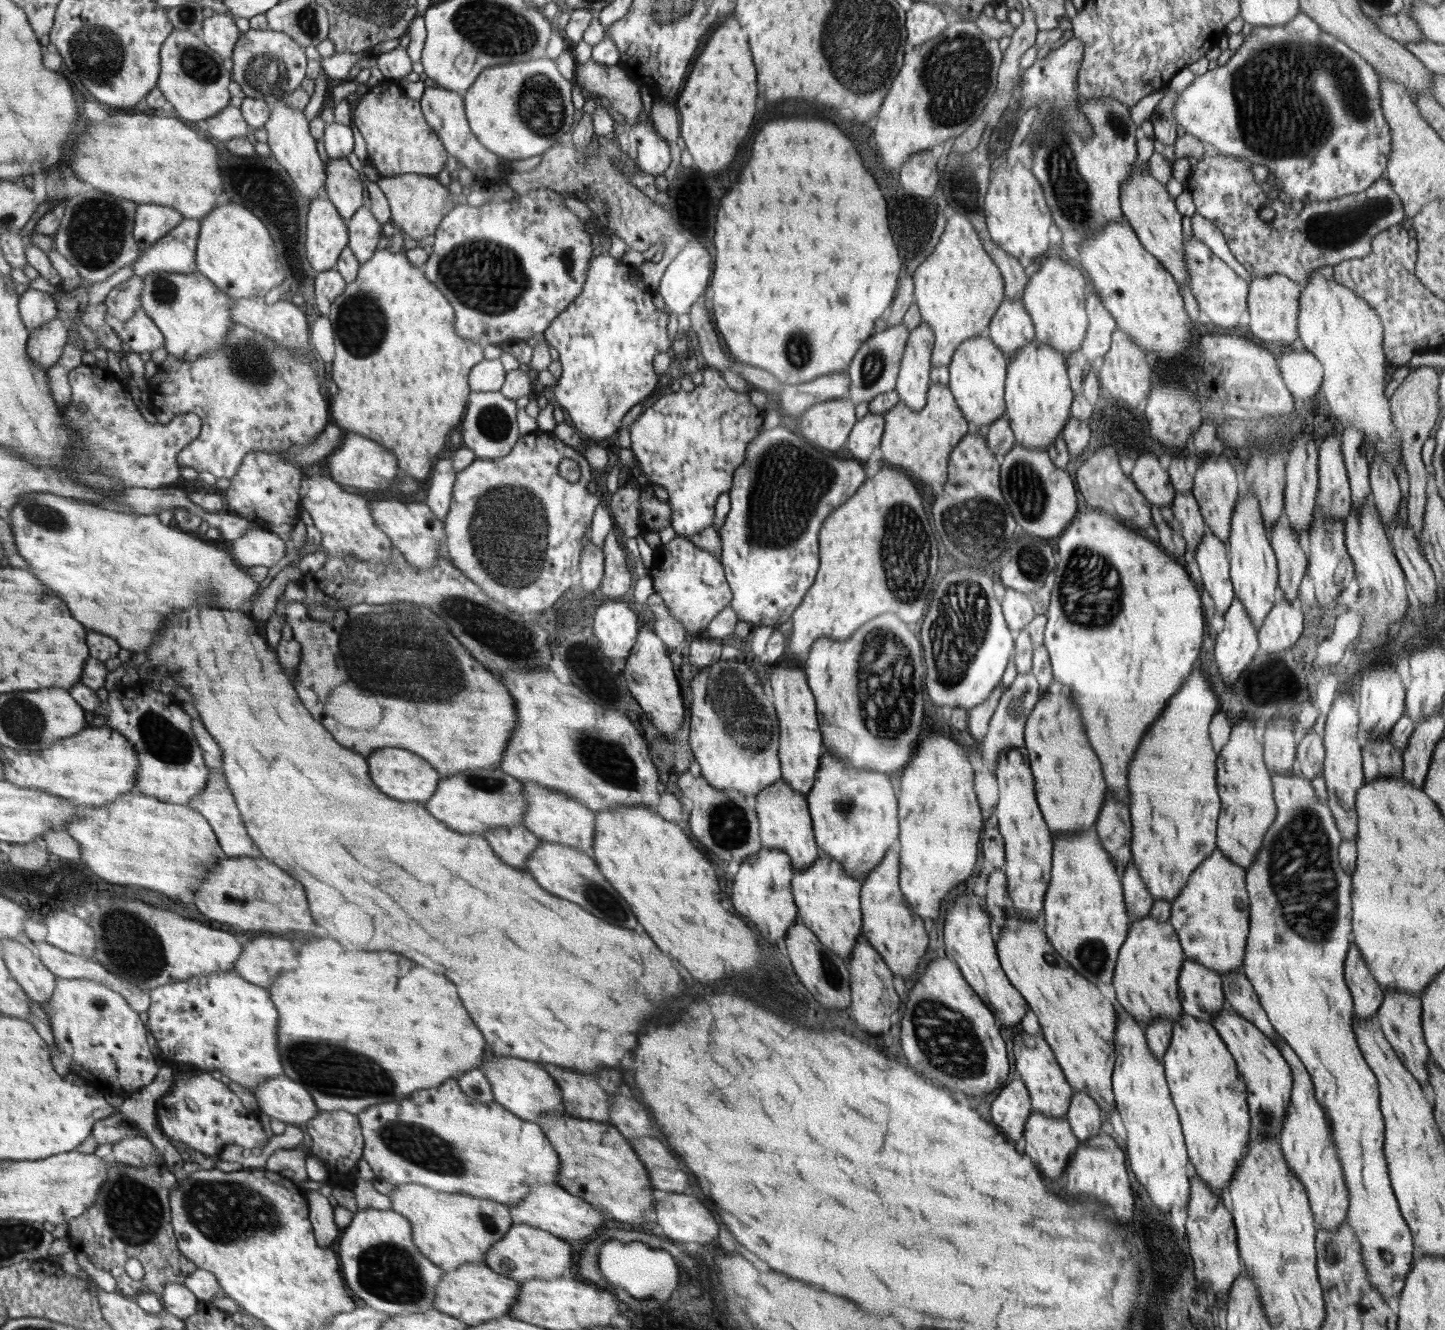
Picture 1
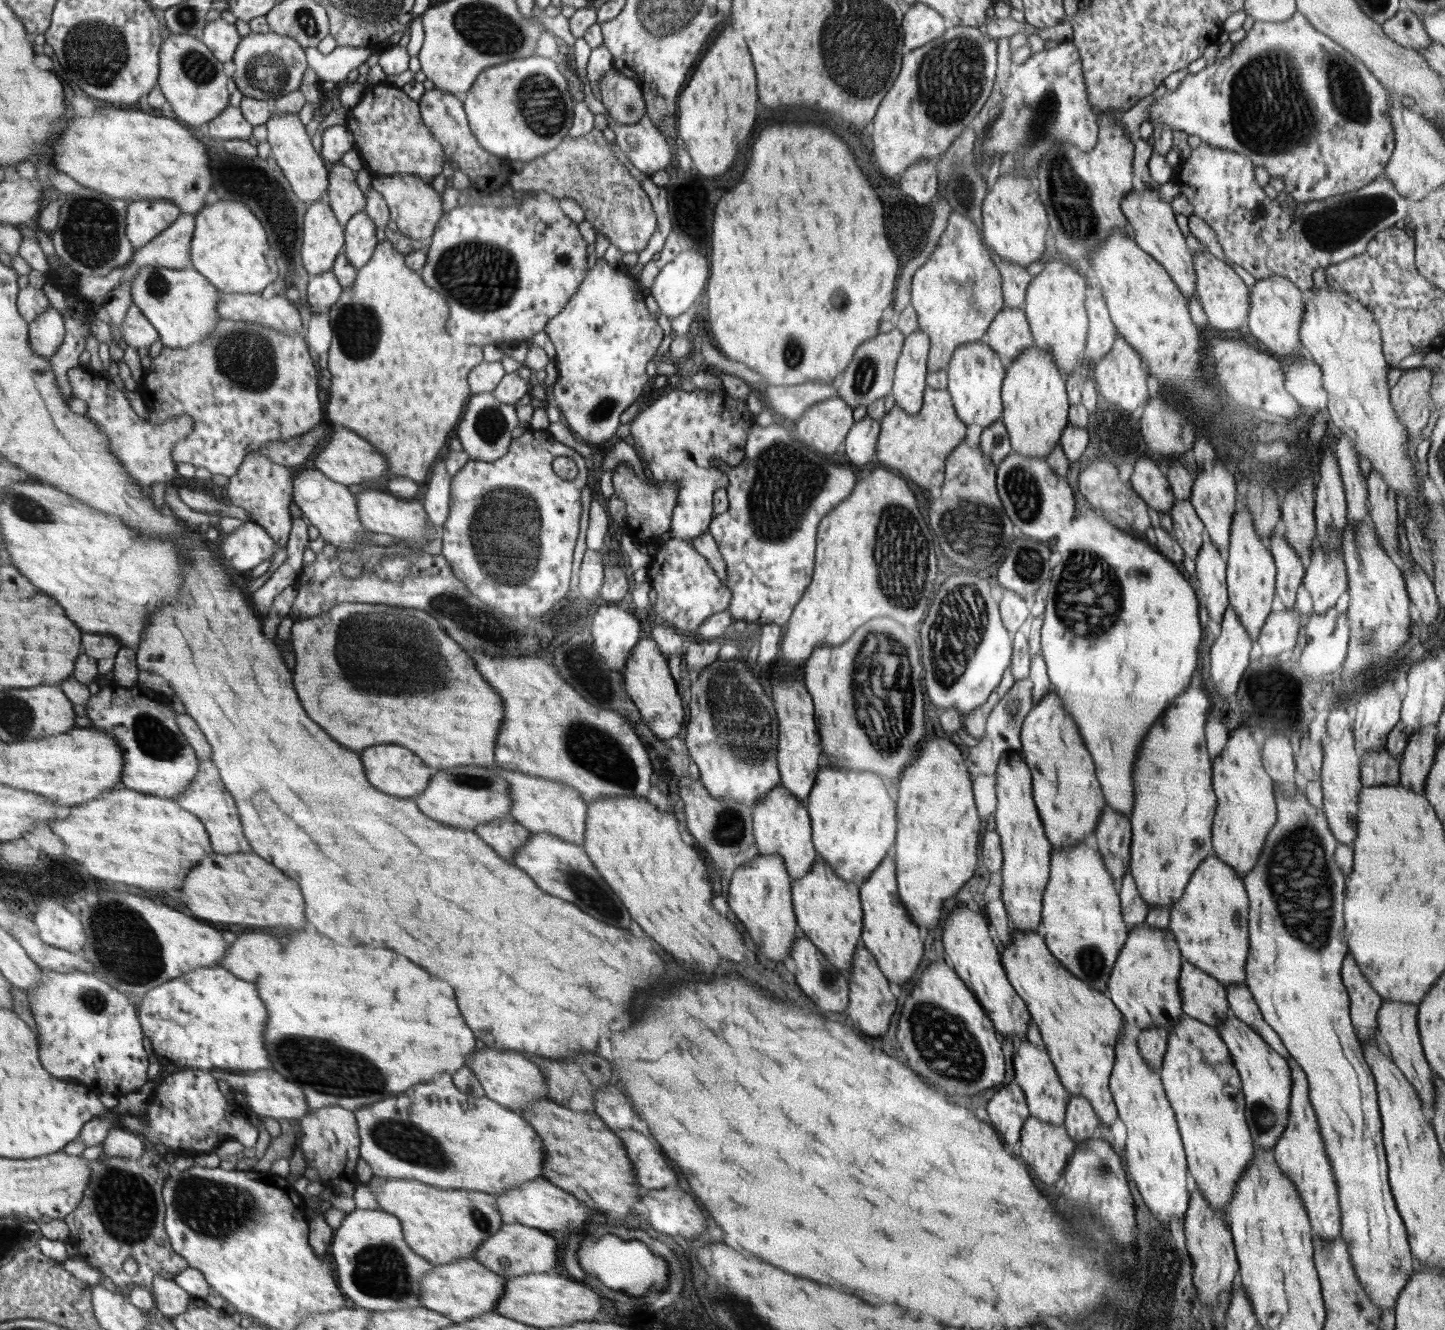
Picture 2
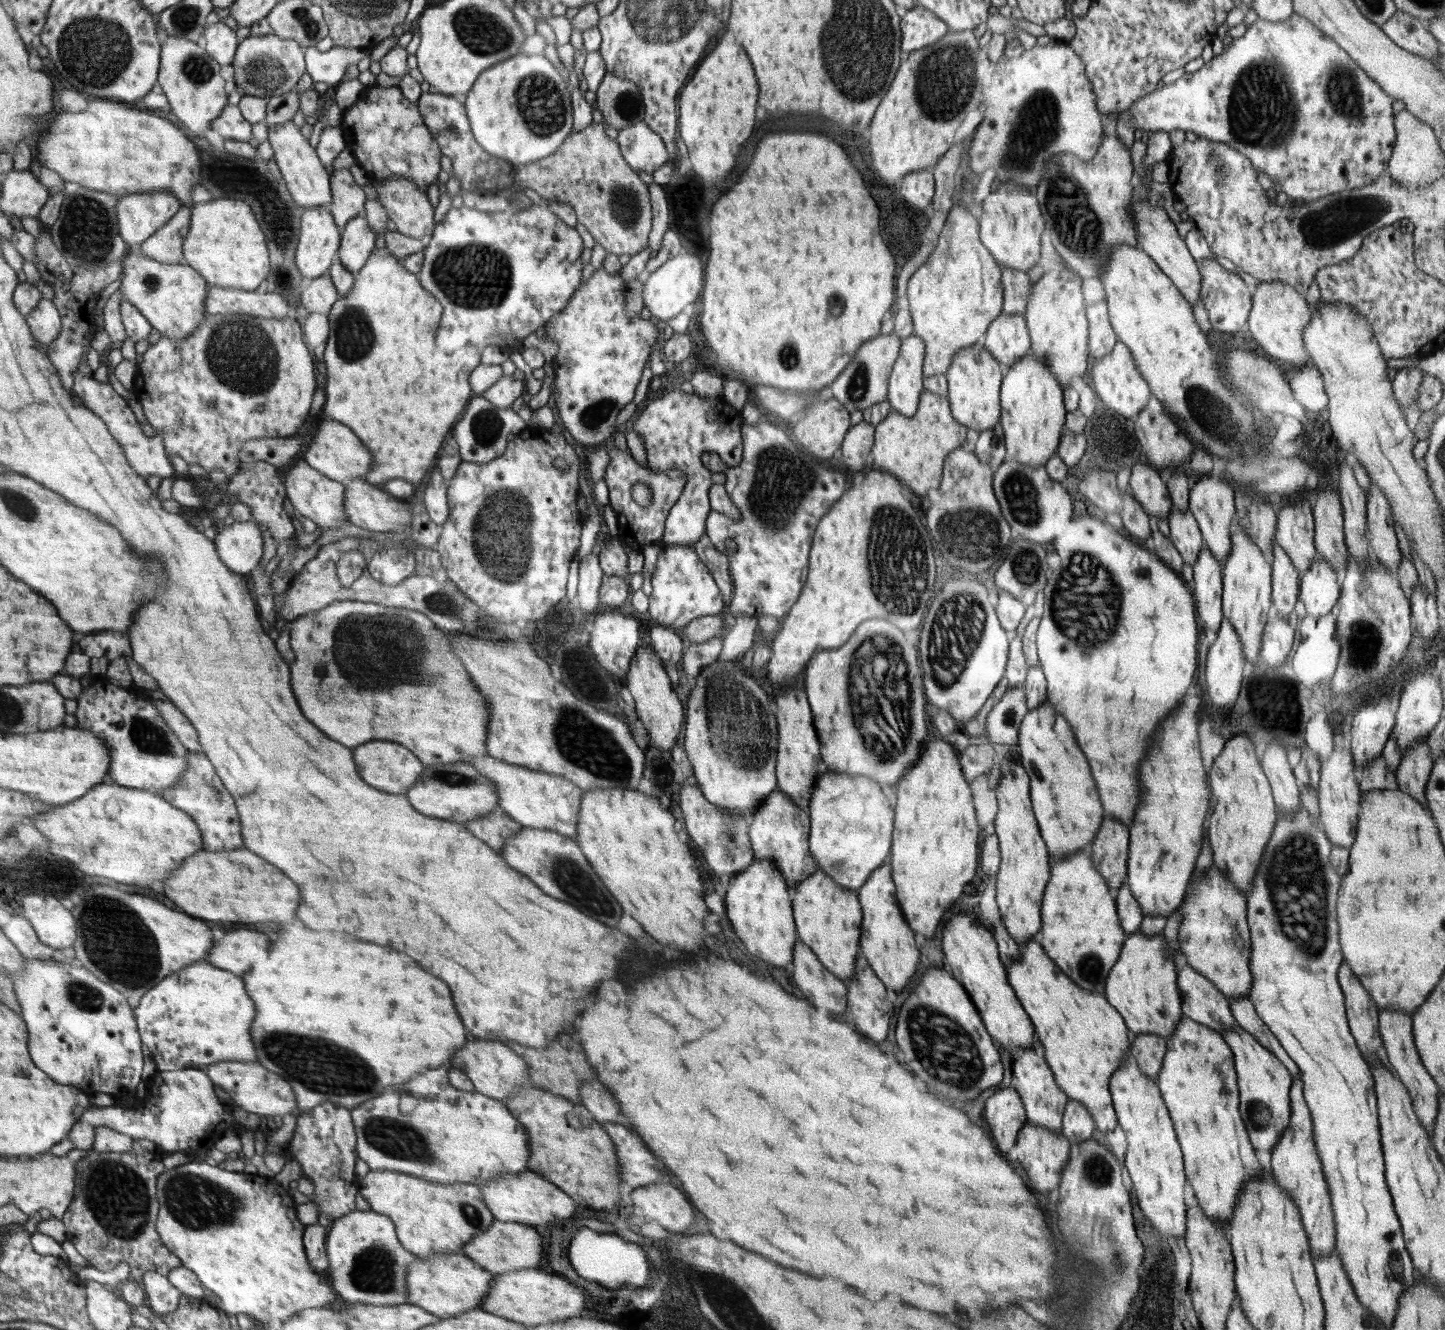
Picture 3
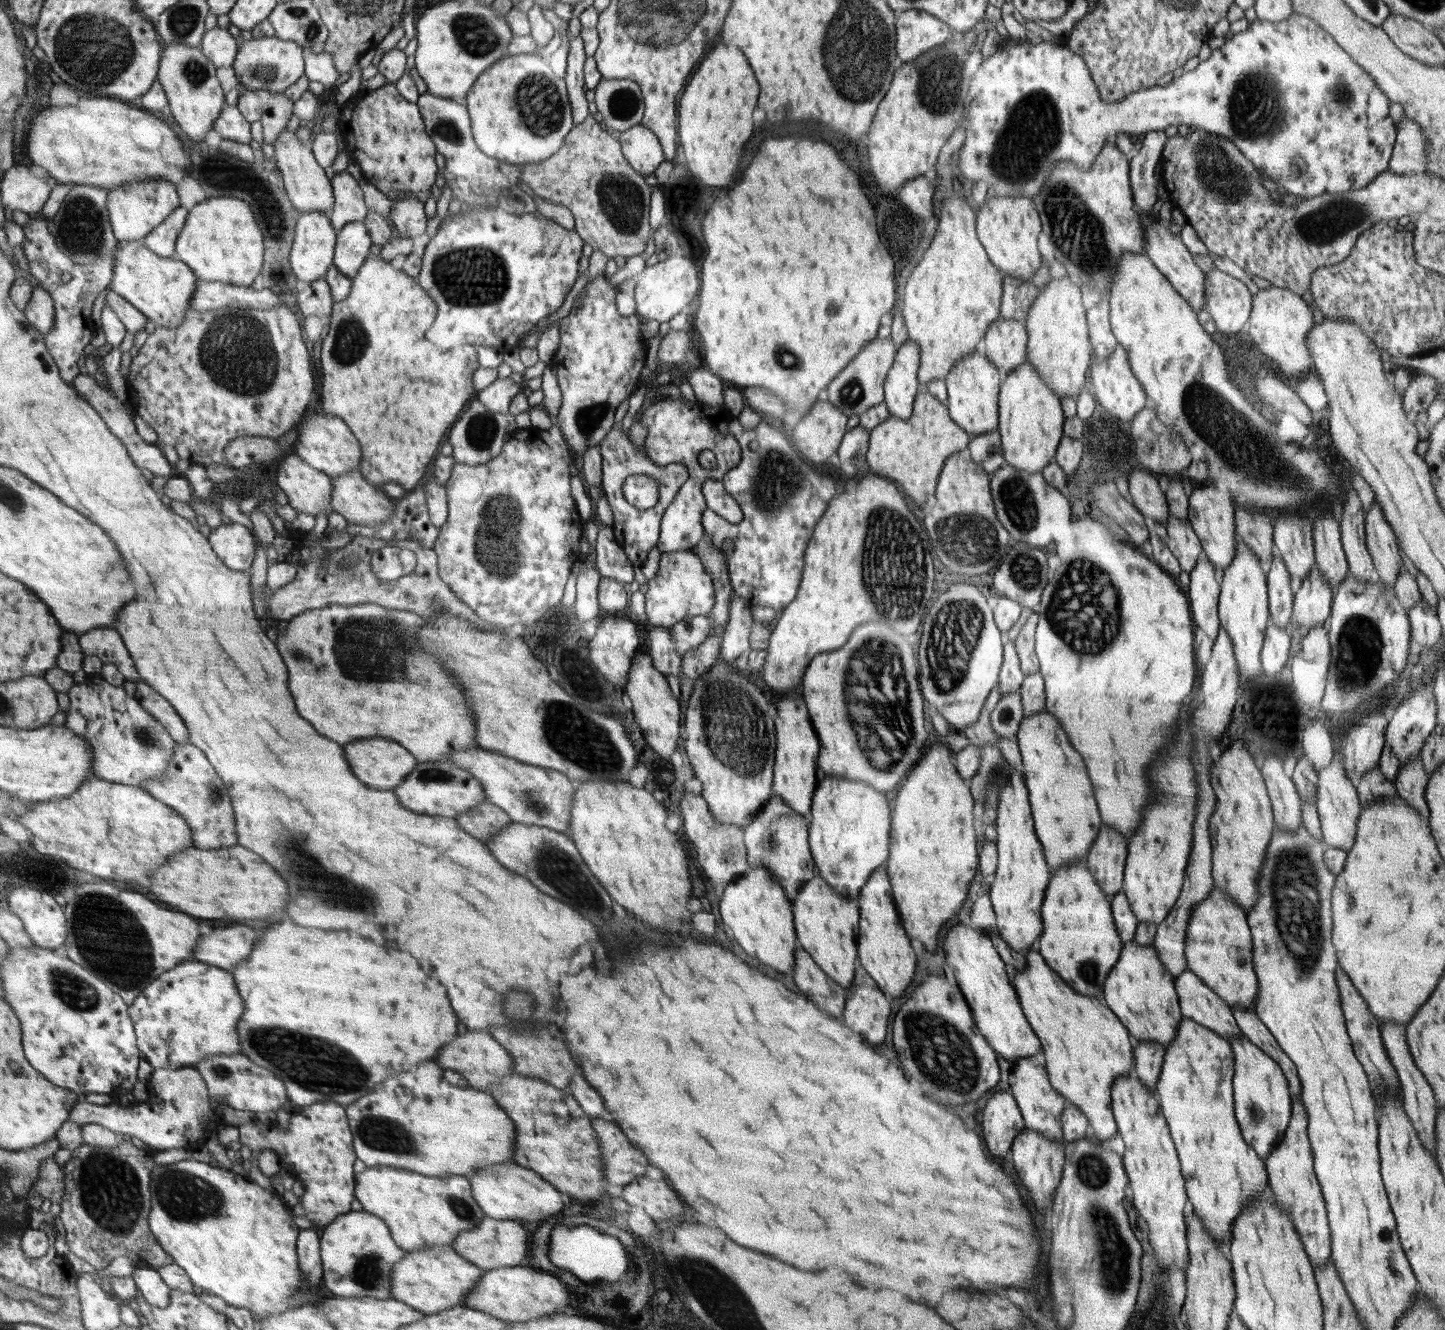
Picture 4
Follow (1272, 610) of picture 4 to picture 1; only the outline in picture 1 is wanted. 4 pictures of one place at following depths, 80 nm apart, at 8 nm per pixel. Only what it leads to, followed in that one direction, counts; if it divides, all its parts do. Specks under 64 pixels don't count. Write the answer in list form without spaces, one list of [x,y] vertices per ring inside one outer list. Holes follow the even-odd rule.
[[[1282,514],[1278,523],[1271,530],[1271,536],[1269,538],[1277,558],[1279,587],[1285,594],[1284,598],[1290,602],[1298,596],[1298,586],[1300,586],[1302,578],[1307,573],[1307,564],[1309,563],[1298,543],[1298,537],[1297,532],[1289,524],[1286,514]]]

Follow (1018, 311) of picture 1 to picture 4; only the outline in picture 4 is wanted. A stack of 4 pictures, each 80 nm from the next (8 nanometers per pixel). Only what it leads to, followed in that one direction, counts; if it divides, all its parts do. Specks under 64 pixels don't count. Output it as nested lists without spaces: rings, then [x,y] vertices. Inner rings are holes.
[[[1000,316],[988,327],[980,348],[1005,376],[1026,362],[1027,342],[1025,322]]]

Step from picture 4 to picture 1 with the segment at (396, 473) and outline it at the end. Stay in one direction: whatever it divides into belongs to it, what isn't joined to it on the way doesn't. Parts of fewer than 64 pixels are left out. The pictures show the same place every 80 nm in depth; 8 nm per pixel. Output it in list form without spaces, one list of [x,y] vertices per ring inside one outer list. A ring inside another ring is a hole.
[[[382,238],[382,243],[378,245],[377,252],[374,252],[371,261],[364,262],[360,267],[360,275],[352,282],[347,283],[345,292],[341,296],[326,306],[326,315],[329,317],[332,330],[334,331],[334,346],[336,346],[336,358],[332,362],[331,374],[334,376],[334,382],[338,384],[338,394],[333,397],[334,424],[343,430],[350,432],[358,432],[362,436],[370,436],[372,440],[376,440],[378,444],[382,444],[384,448],[390,448],[394,452],[394,456],[398,457],[398,464],[404,474],[416,478],[428,478],[430,470],[438,458],[438,454],[444,450],[444,444],[448,440],[448,434],[460,424],[462,414],[466,412],[466,404],[468,402],[468,394],[470,394],[469,375],[474,367],[477,367],[482,360],[482,348],[478,343],[461,337],[457,333],[456,309],[450,305],[449,298],[430,281],[425,272],[414,268],[407,260],[405,251],[394,253],[388,250],[390,240]]]

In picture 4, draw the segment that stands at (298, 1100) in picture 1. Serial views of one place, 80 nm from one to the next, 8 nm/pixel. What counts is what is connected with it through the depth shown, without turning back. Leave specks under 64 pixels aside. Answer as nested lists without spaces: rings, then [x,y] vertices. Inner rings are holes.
[[[244,1053],[215,1054],[193,1065],[205,1078],[212,1103],[223,1102],[236,1110],[250,1112],[269,1112],[272,1115],[283,1108],[288,1100],[286,1086],[280,1078],[276,1078],[270,1070],[260,1068],[261,1065],[250,1060]]]

